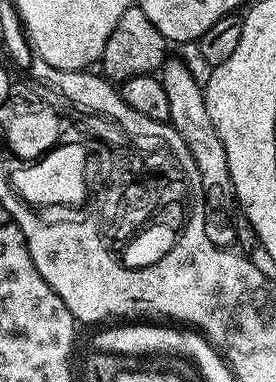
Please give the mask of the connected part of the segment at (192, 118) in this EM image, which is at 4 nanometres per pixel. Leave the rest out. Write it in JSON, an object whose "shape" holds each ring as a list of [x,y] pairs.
{"shape":[[[179,57],[167,58],[162,64],[159,73],[159,79],[162,81],[163,89],[166,92],[166,98],[169,99],[170,117],[169,122],[182,134],[182,139],[186,141],[187,148],[190,149],[191,156],[194,157],[194,171],[198,173],[199,190],[204,195],[204,205],[206,214],[206,237],[214,241],[214,245],[219,247],[231,248],[236,239],[236,215],[238,219],[238,204],[236,201],[236,190],[234,181],[230,177],[230,161],[226,161],[226,145],[222,145],[222,137],[218,137],[218,129],[214,129],[214,121],[210,121],[210,113],[206,110],[203,86],[196,83],[188,67]]]}

